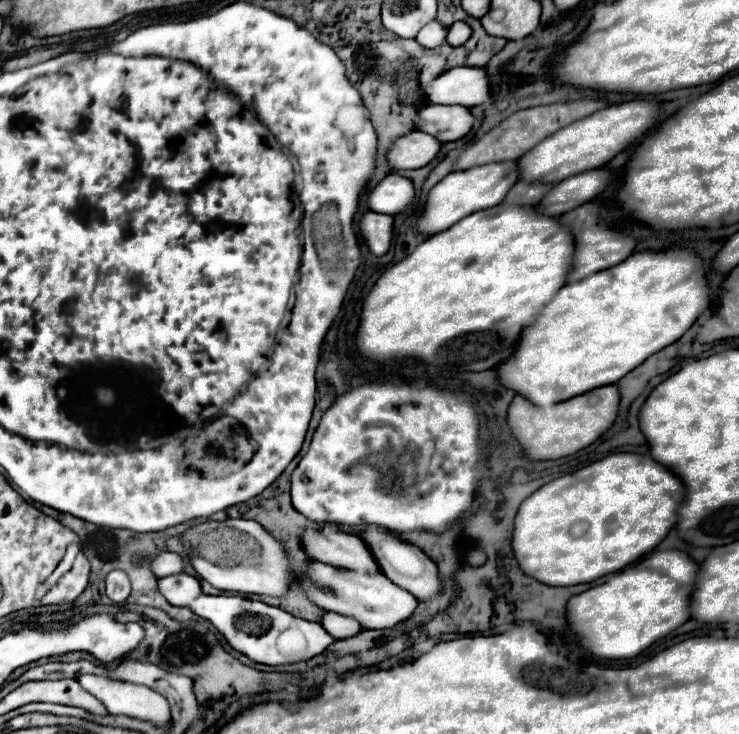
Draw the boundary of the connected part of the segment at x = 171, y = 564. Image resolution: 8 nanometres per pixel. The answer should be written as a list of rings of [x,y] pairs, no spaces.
[[[161,552],[157,556],[157,560],[153,560],[153,572],[159,578],[171,576],[171,574],[181,574],[181,572],[185,572],[185,562],[175,552]]]

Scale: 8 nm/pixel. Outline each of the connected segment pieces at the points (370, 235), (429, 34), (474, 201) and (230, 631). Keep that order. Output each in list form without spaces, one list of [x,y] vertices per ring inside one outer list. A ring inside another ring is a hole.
[[[367,212],[361,220],[361,234],[375,256],[389,252],[393,242],[393,218],[387,214]]]
[[[433,20],[419,30],[417,42],[425,48],[437,48],[447,42],[447,28],[439,20]]]
[[[505,160],[501,164],[485,164],[477,168],[469,168],[465,172],[451,172],[447,174],[431,192],[427,198],[427,206],[423,212],[423,218],[417,220],[417,230],[427,234],[437,234],[447,228],[451,228],[461,218],[477,212],[487,210],[503,202],[507,192],[515,186],[519,180],[517,176],[517,160]]]
[[[203,594],[189,608],[197,616],[209,620],[237,652],[249,656],[253,662],[259,662],[259,664],[281,666],[281,664],[303,662],[323,654],[335,642],[335,638],[329,636],[329,632],[325,632],[321,624],[295,618],[281,608],[263,604],[259,600],[249,600],[243,596],[205,596]]]

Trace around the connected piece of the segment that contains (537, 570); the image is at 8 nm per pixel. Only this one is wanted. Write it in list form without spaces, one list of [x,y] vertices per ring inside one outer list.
[[[635,452],[609,454],[573,474],[551,480],[521,504],[515,518],[513,552],[521,570],[543,584],[573,586],[593,582],[653,552],[677,524],[681,500],[683,484],[679,476],[651,456]]]

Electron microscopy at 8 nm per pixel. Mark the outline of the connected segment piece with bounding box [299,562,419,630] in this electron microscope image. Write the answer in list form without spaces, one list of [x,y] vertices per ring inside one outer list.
[[[311,562],[305,570],[305,574],[299,578],[303,584],[309,600],[317,604],[319,608],[327,612],[337,612],[345,616],[353,616],[361,622],[363,628],[379,630],[379,628],[393,628],[395,624],[407,620],[415,608],[417,600],[391,580],[387,580],[385,574],[365,574],[365,572],[353,572],[353,570],[341,570],[331,568],[321,562]]]

